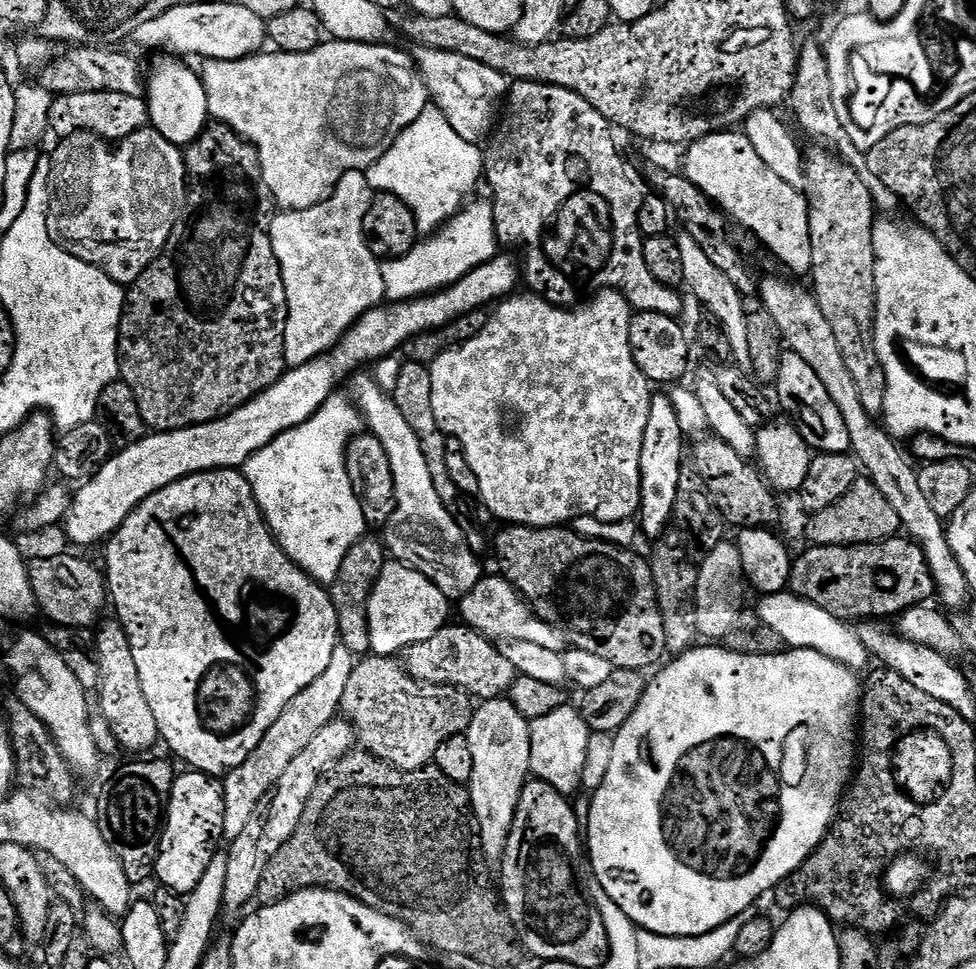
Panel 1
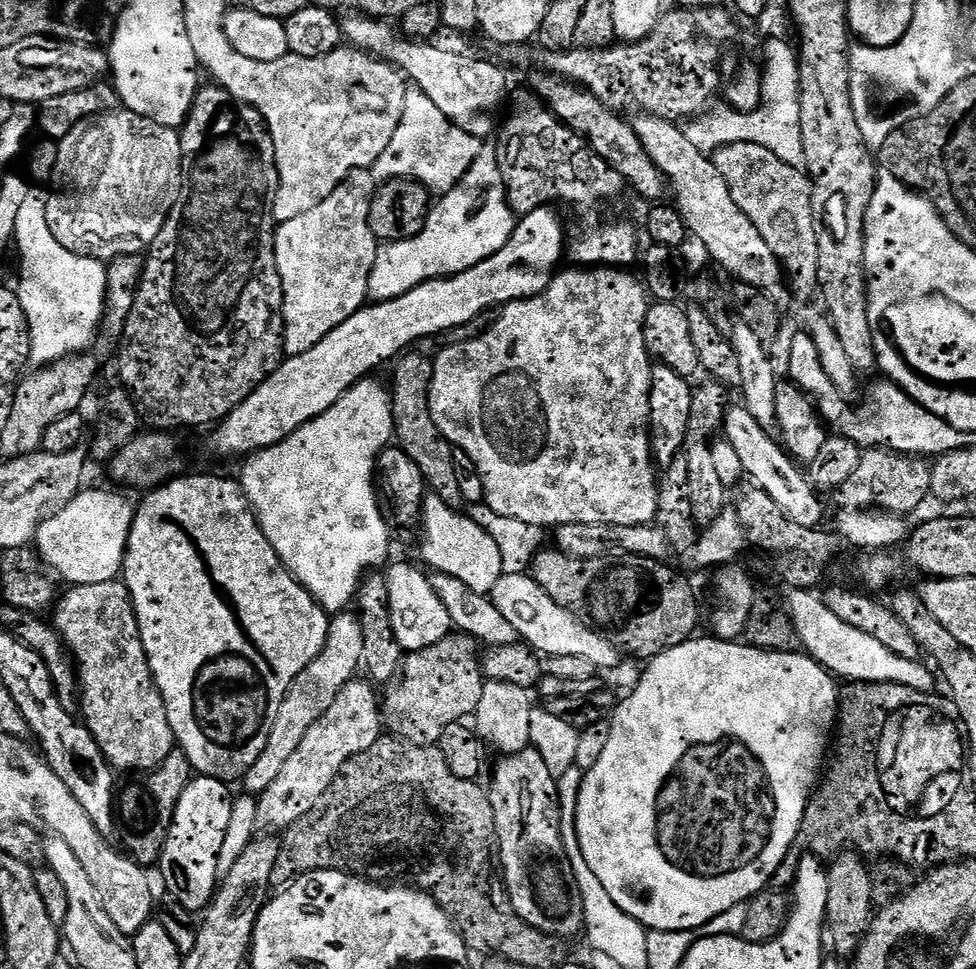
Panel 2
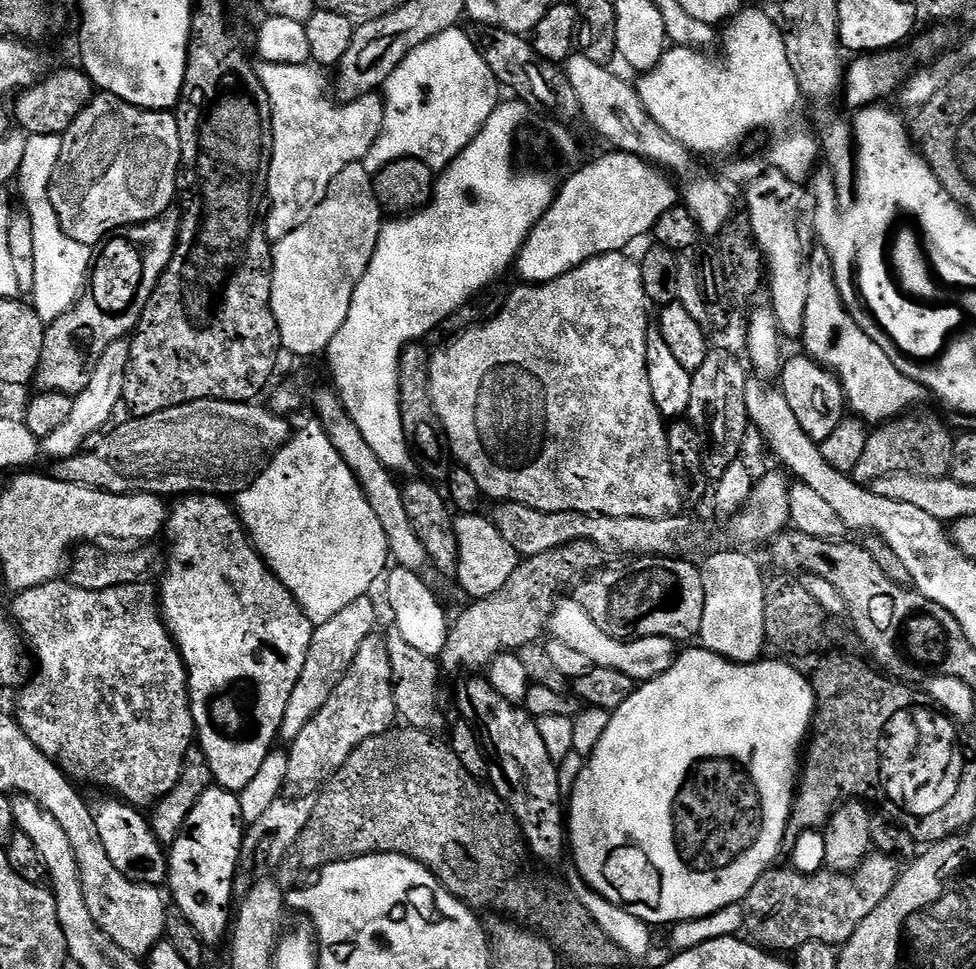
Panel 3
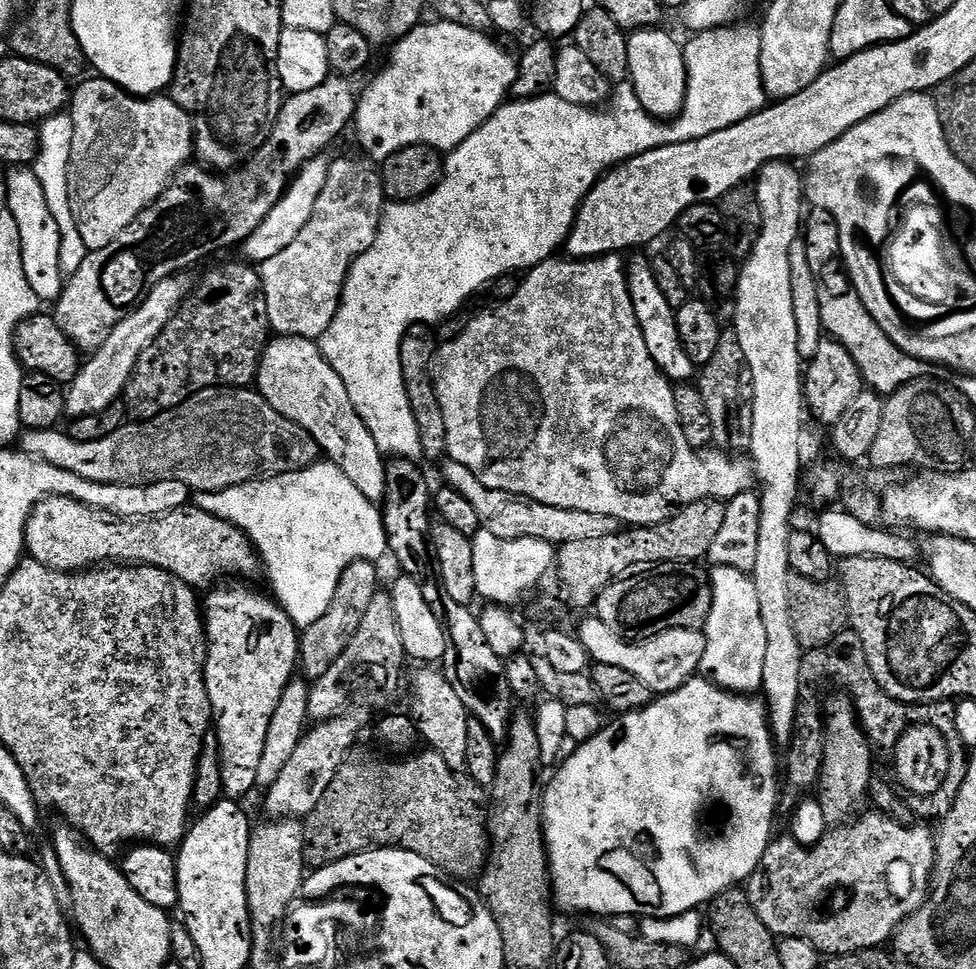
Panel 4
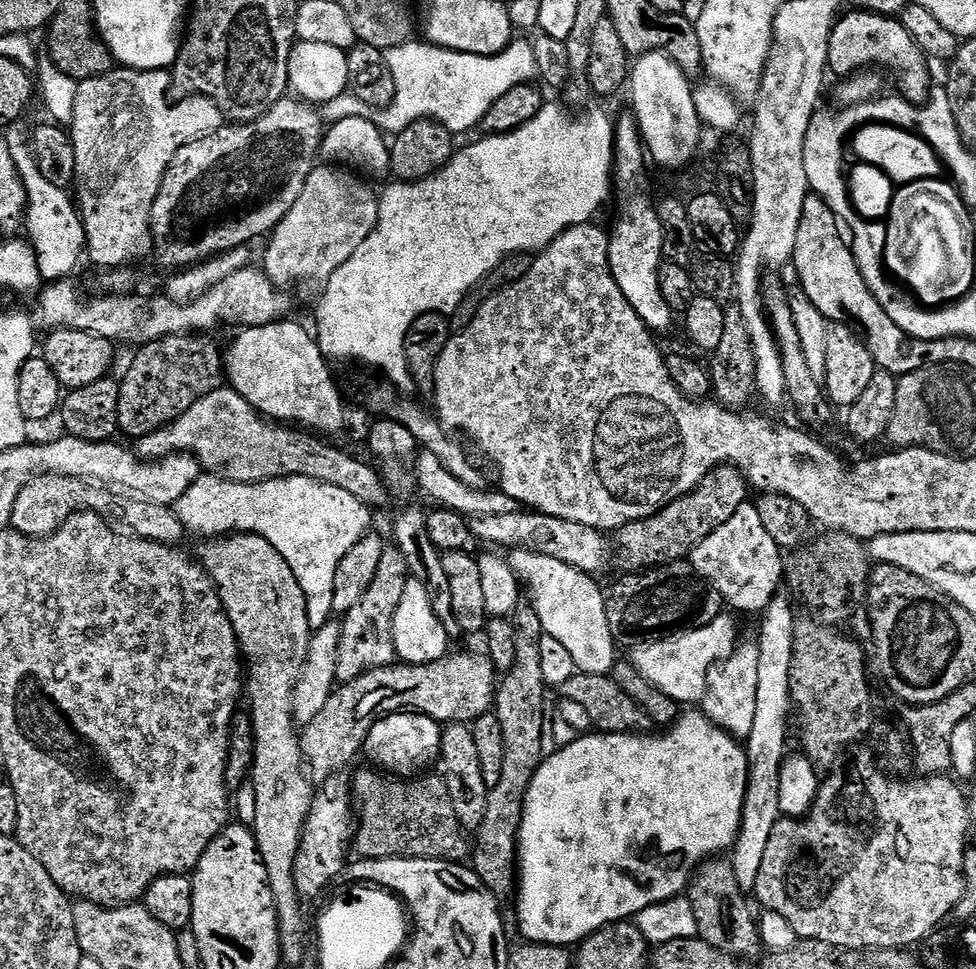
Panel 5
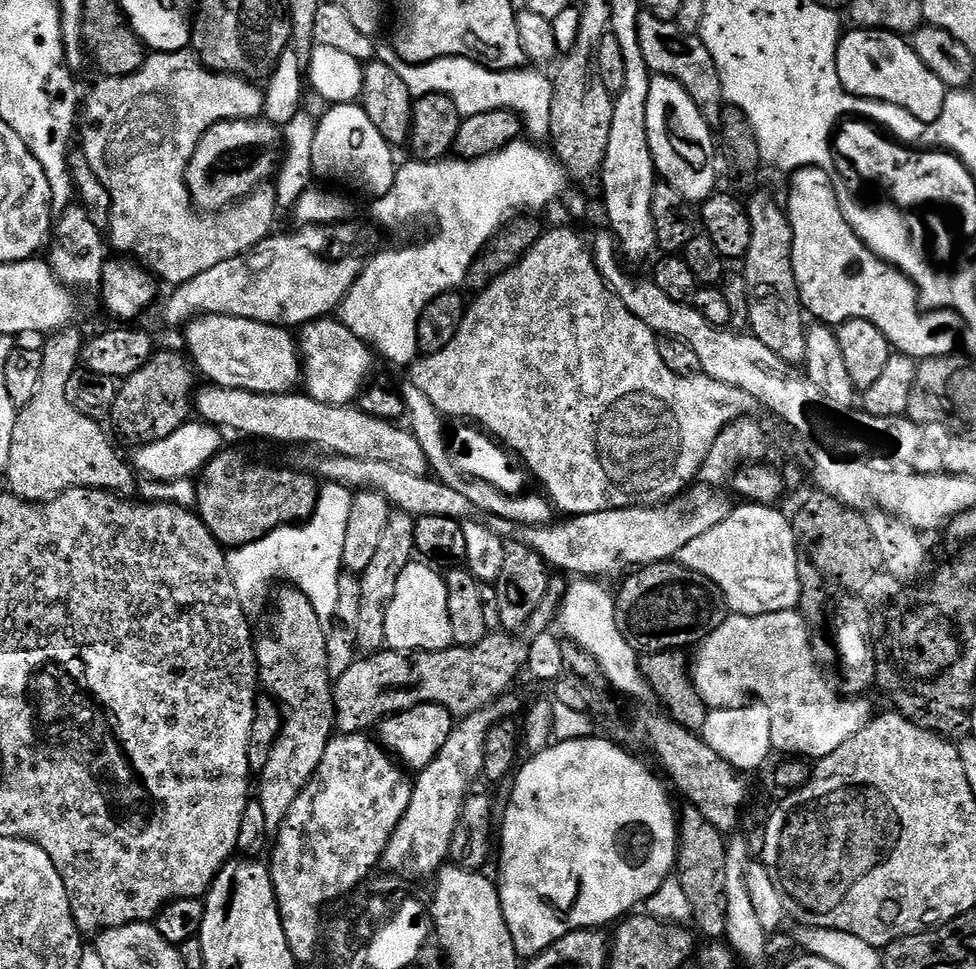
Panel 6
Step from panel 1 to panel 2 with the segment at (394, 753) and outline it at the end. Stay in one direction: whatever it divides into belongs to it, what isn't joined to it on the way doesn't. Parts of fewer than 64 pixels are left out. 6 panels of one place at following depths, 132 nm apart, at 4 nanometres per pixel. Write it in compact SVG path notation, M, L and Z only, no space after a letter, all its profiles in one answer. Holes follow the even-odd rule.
M450 634L434 646L405 655L402 675L382 696L383 719L399 739L421 746L439 745L446 726L467 721L475 713L486 683L482 656L476 648L478 642L472 636Z

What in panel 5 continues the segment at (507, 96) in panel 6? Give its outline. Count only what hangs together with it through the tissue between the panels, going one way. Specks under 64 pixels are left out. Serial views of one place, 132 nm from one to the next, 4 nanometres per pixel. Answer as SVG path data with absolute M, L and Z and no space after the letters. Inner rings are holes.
M513 39L506 50L496 56L479 56L440 48L427 42L409 42L384 52L386 66L394 74L394 98L375 113L374 121L385 134L406 130L419 120L437 120L454 134L475 129L480 119L506 94L519 84L537 79L534 50L526 39Z

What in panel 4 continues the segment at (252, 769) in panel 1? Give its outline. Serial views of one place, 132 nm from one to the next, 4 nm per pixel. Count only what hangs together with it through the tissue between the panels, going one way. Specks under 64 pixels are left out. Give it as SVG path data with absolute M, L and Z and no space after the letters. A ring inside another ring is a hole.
M356 560L346 570L342 570L342 578L338 578L338 590L334 590L334 598L330 602L330 610L326 610L326 614L322 614L322 618L318 618L314 626L300 632L298 664L309 681L315 682L318 678L322 678L322 674L326 674L326 670L330 670L330 666L338 662L338 654L342 654L342 650L350 646L350 638L354 638L370 602L374 602L381 587L376 568L377 565L371 560Z

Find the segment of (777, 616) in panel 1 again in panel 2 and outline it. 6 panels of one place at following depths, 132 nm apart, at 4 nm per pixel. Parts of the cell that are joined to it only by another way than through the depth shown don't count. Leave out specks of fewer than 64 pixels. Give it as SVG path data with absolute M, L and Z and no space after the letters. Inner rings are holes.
M792 590L787 594L786 607L798 630L803 651L828 669L833 677L845 676L843 679L848 682L865 680L871 684L901 684L923 693L937 687L937 677L931 667L923 668L923 663L917 660L898 658L898 654L886 650L878 638L870 638L870 634L862 634L862 630L846 626L846 622L841 622L837 616L830 614L830 610L826 610L823 599L815 591Z

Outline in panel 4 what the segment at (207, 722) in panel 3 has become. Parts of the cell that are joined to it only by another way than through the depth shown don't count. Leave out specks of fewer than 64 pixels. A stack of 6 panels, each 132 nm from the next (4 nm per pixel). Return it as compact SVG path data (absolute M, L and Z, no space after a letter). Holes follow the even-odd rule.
M236 582L233 588L220 588L224 586L216 586L207 593L208 597L202 600L202 615L204 617L204 637L208 639L208 657L204 663L204 685L206 686L206 694L210 698L210 706L214 713L214 739L220 749L220 777L222 778L222 786L224 787L224 796L227 799L237 802L243 801L243 796L248 796L252 792L252 788L257 787L256 779L258 778L258 765L262 762L262 754L266 750L266 730L270 730L270 718L274 718L274 710L278 710L278 702L282 702L282 694L286 690L286 686L292 683L298 672L298 661L300 658L300 632L296 624L283 608L276 603L271 595L263 596L260 592L255 592L252 588L243 588L243 583Z

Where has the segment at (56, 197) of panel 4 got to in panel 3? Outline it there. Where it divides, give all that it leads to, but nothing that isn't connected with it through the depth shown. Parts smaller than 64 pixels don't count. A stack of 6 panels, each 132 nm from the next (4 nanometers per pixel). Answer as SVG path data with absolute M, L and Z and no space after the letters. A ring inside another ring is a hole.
M28 136L26 158L18 173L18 185L24 195L26 215L34 230L34 286L30 293L30 303L41 320L51 322L62 318L76 306L80 293L88 282L88 274L94 263L94 252L89 245L74 242L60 228L58 214L50 202L45 182L51 182L56 173L56 163L62 158L63 136Z

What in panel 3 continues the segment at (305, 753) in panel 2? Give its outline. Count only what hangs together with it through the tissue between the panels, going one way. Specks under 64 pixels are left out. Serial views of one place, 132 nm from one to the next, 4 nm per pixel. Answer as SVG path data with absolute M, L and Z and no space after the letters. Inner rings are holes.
M373 634L362 642L362 646L358 646L354 662L338 686L334 686L334 694L330 694L326 706L322 706L322 710L318 710L318 714L306 722L306 730L302 730L302 734L290 742L287 749L288 784L312 784L315 780L323 781L331 777L359 744L366 742L366 738L387 732L397 720L390 654L386 650L384 636Z

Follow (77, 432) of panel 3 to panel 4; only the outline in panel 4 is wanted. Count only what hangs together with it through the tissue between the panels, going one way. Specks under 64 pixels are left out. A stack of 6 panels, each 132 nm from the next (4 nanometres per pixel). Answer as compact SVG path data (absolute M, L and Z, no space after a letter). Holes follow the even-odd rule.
M177 274L170 278L162 278L154 290L118 326L112 328L110 338L96 352L91 353L81 363L80 372L66 388L66 412L69 417L77 418L103 414L108 407L119 401L124 394L124 387L130 382L130 374L134 374L134 366L146 350L166 330L174 312L180 311L180 305L188 299L194 288L194 280L188 274Z

